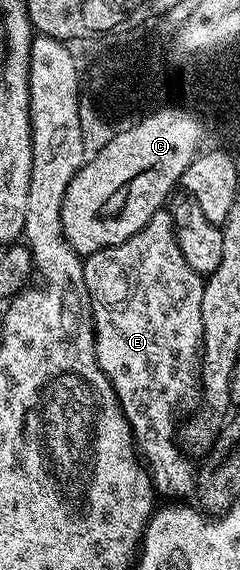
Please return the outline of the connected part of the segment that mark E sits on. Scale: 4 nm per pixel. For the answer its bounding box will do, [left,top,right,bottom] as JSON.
[83,210,204,501]

